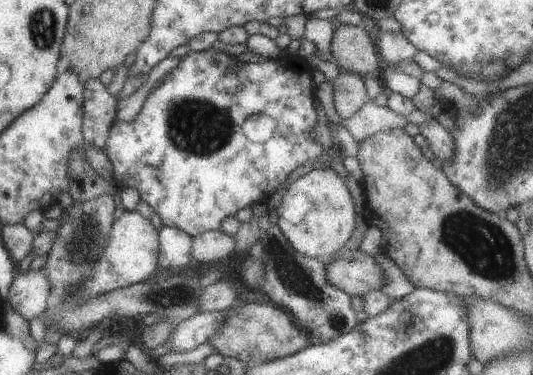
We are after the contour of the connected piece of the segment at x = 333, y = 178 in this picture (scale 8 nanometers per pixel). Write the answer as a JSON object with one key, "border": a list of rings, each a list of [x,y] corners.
{"border":[[[333,168],[314,169],[286,189],[278,207],[278,228],[301,255],[320,260],[343,249],[354,233],[356,211],[344,179]]]}

